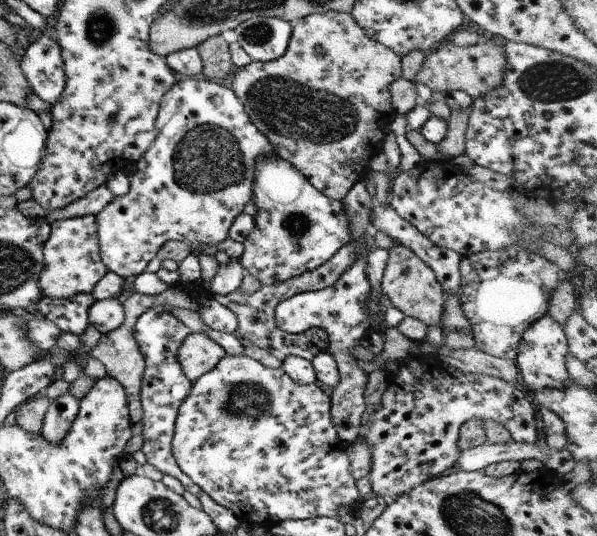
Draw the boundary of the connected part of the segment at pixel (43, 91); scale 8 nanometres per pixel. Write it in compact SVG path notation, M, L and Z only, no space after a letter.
M46 33L39 34L21 56L19 67L29 88L40 100L52 106L60 98L65 74L60 49L54 39Z

